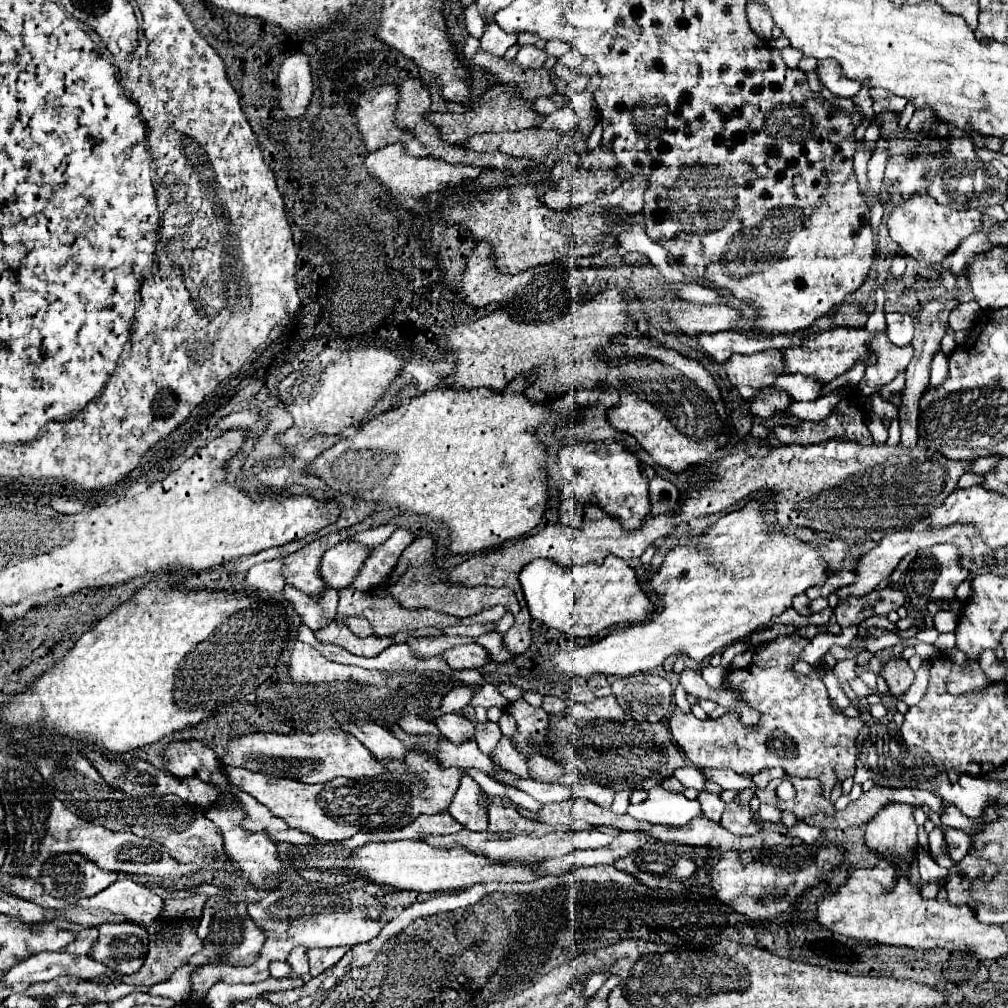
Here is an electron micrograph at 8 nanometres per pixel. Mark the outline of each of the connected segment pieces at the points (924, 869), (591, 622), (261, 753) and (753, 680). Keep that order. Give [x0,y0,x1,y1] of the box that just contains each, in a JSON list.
[[914,845,948,885],[522,555,654,637],[222,729,386,783],[668,633,864,797]]

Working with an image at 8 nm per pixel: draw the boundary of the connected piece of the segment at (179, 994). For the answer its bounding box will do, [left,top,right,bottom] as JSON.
[150,965,200,1003]

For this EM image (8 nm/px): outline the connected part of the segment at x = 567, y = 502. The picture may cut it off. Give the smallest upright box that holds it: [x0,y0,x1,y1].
[560,443,652,531]

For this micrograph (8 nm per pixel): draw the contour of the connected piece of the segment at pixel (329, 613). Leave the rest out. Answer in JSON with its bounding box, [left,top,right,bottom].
[284,585,338,631]

